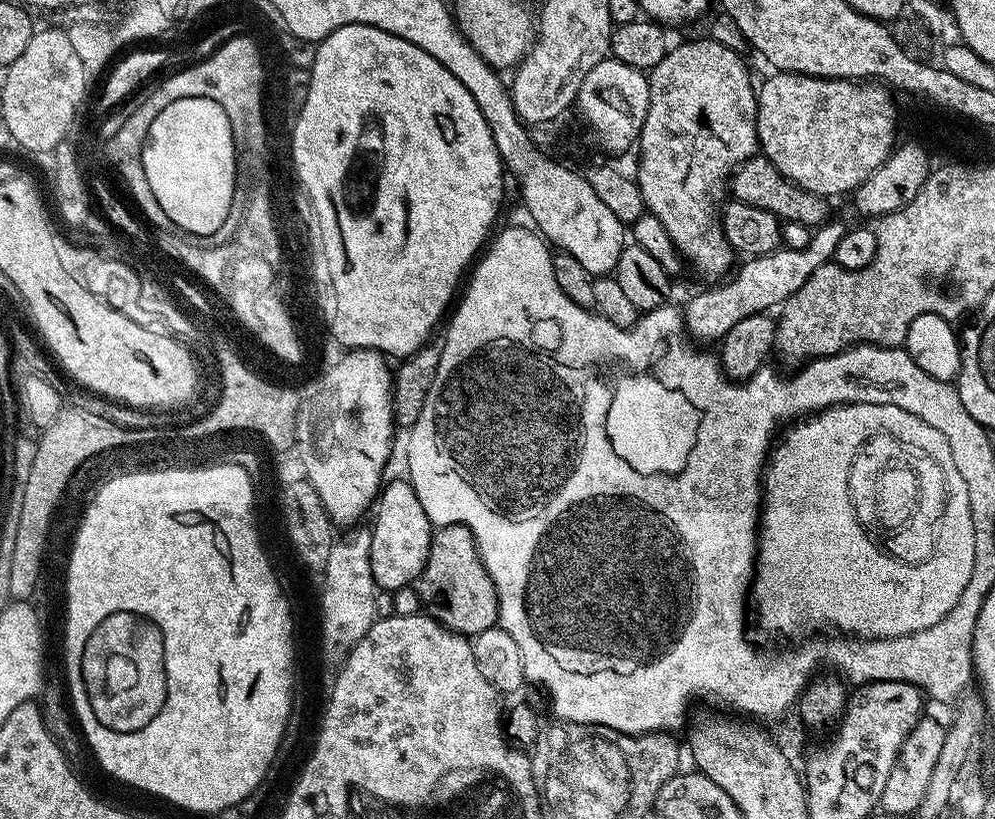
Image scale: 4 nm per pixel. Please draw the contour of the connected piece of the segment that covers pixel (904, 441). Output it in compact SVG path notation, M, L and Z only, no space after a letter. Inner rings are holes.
M837 404L817 412L811 418L793 423L784 441L771 449L770 463L762 476L762 515L758 520L758 555L754 561L754 579L750 584L750 600L756 603L756 616L764 632L780 636L804 636L819 628L837 628L837 633L852 638L870 640L901 639L918 630L942 622L954 602L962 598L966 582L974 570L974 518L970 514L970 494L966 494L966 482L954 466L954 454L950 454L950 442L926 426L922 418L902 410L898 406L881 404Z

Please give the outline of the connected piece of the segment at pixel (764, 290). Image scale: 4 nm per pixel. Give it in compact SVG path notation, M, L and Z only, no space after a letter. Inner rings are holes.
M825 222L813 231L810 242L804 248L781 246L765 256L745 259L744 265L741 268L739 265L723 282L707 287L710 289L690 297L688 305L683 305L682 315L687 335L697 341L700 339L719 342L724 339L730 326L742 322L742 318L750 318L759 312L767 313L772 310L768 308L779 309L800 287L806 286L810 274L814 274L818 266L832 260L834 250L845 231L845 225Z

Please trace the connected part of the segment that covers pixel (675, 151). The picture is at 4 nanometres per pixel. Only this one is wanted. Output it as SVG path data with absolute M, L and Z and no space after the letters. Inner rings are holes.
M703 38L703 40L688 40L685 44L669 47L668 52L662 58L662 62L658 62L658 66L654 66L647 73L648 89L650 90L650 98L648 99L648 109L646 110L646 118L644 125L640 131L638 141L638 149L640 148L640 165L634 171L634 179L636 185L640 188L640 193L644 199L644 207L654 217L658 218L658 222L662 222L662 226L666 230L666 234L670 234L670 242L674 242L677 252L685 261L692 263L692 268L706 282L716 282L721 278L727 277L733 271L734 253L730 242L724 233L724 225L722 223L722 205L725 203L726 197L730 192L730 177L736 170L736 166L742 162L746 162L751 156L757 155L760 139L758 138L758 130L756 129L756 93L757 89L752 88L752 76L748 73L748 68L744 65L745 57L739 52L727 49L721 43Z

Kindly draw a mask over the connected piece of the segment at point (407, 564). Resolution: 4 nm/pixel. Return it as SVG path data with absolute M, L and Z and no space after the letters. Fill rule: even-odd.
M408 478L389 479L381 487L378 503L375 505L376 524L371 525L370 570L374 574L377 589L391 594L399 588L415 585L426 566L430 554L434 525L422 508L422 502L415 493Z

